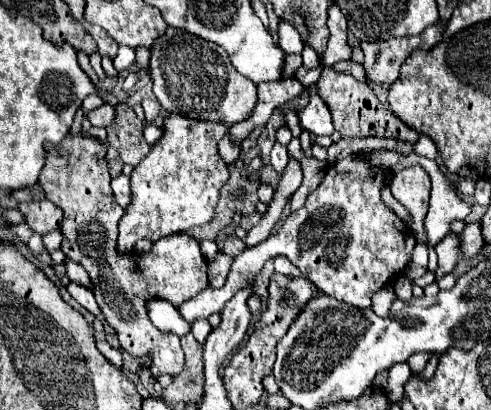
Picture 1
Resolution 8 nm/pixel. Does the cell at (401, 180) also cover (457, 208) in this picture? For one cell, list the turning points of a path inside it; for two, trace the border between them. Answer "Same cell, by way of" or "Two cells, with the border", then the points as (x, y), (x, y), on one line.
Two cells, with the border (418, 166), (424, 168), (431, 180), (430, 205), (423, 221), (424, 236), (426, 236), (424, 244)

